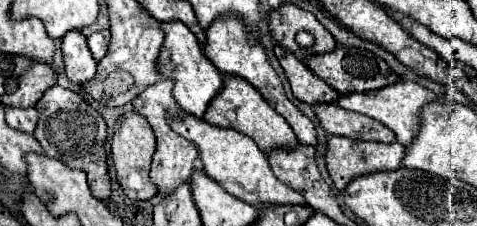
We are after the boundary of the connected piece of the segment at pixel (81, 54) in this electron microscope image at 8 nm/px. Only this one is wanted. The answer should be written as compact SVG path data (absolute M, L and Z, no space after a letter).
M70 31L62 39L62 53L64 53L64 67L66 77L74 85L84 85L86 81L94 79L96 75L96 59L92 57L86 37L78 31Z

